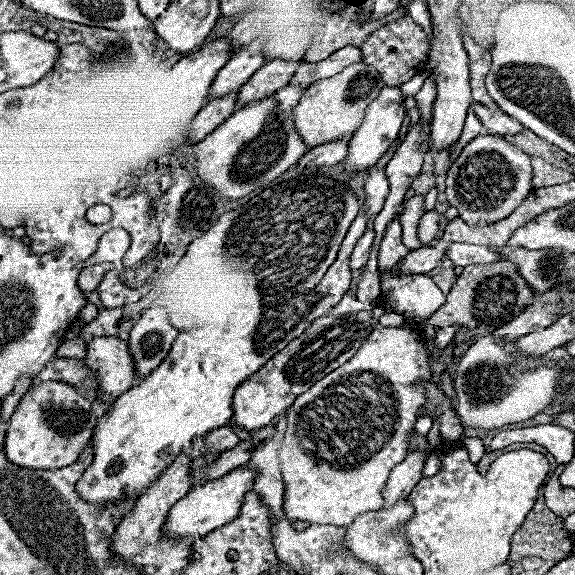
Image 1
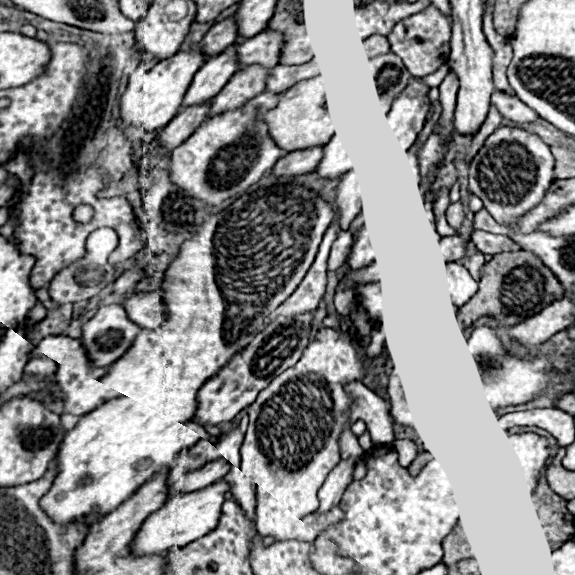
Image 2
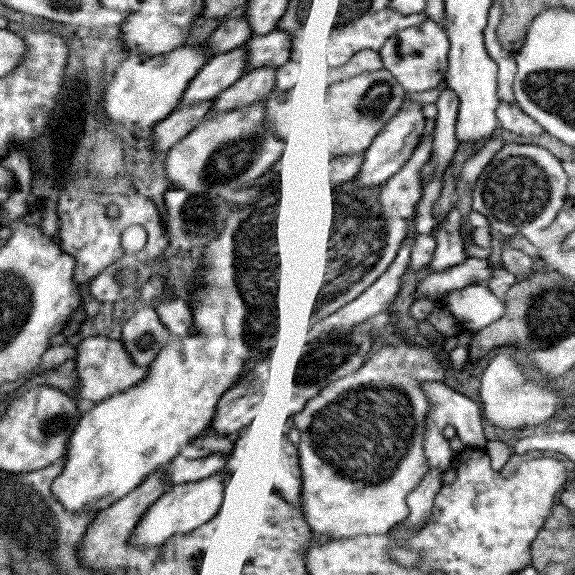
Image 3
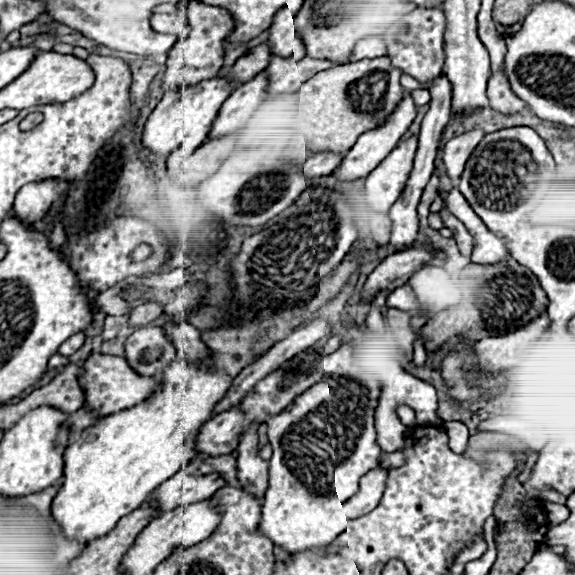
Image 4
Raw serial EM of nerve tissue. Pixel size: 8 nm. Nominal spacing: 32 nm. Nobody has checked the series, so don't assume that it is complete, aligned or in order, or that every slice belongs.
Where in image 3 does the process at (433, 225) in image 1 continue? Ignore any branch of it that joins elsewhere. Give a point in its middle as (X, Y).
(483, 237)

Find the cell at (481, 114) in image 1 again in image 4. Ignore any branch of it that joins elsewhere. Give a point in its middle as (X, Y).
(501, 98)

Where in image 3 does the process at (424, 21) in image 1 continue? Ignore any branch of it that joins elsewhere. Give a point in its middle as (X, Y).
(436, 9)

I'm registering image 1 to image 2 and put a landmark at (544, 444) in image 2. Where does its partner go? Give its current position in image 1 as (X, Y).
(541, 461)

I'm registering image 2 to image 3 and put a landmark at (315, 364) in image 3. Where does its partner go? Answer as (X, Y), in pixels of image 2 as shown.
(268, 356)

